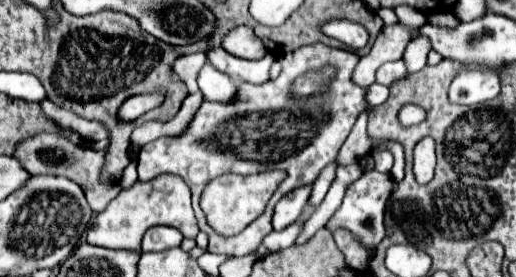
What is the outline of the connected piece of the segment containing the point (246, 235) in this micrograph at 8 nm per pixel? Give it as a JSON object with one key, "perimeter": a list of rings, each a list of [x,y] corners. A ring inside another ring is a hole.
{"perimeter":[[[323,43],[305,45],[297,51],[279,55],[283,71],[277,79],[263,85],[241,83],[237,101],[233,101],[233,105],[203,101],[193,123],[181,137],[159,137],[141,147],[137,155],[139,179],[149,181],[161,173],[175,173],[183,177],[193,191],[193,209],[199,221],[199,229],[209,235],[207,249],[219,255],[253,253],[257,243],[261,243],[261,239],[271,231],[275,203],[289,191],[301,185],[311,185],[319,171],[327,163],[335,161],[341,145],[357,121],[357,115],[361,115],[361,111],[369,111],[369,103],[365,99],[367,89],[353,83],[353,67],[357,65],[357,59],[359,55],[351,51],[333,49]],[[321,67],[335,69],[335,77],[327,83],[329,91],[325,91],[325,95],[313,95],[313,99],[293,99],[293,95],[289,95],[289,87],[297,81],[297,77],[305,75],[305,71],[321,71]],[[269,169],[287,171],[287,179],[277,187],[265,213],[235,237],[215,235],[209,223],[203,221],[203,211],[199,207],[199,197],[205,185],[225,173],[251,175]]]}

